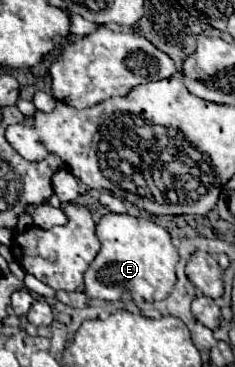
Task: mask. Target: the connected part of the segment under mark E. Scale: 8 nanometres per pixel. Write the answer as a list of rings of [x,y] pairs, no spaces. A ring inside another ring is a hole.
[[[106,213],[96,225],[96,237],[102,247],[84,275],[84,295],[104,301],[160,301],[176,283],[178,249],[172,245],[170,233],[152,219],[132,217],[128,213]]]

